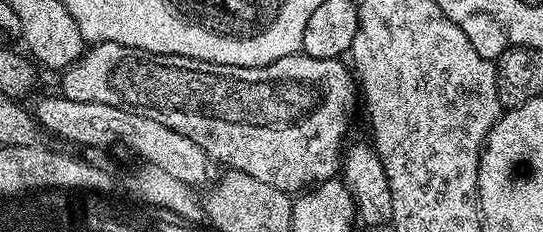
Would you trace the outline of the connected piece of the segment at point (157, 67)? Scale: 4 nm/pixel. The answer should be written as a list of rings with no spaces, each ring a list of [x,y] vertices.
[[[100,41],[91,44],[74,65],[70,65],[61,74],[62,89],[61,96],[79,101],[80,103],[108,103],[108,107],[120,107],[132,111],[136,115],[148,115],[148,119],[156,119],[156,123],[164,123],[164,127],[172,127],[172,131],[180,131],[192,143],[196,143],[210,156],[211,162],[218,161],[222,167],[238,169],[244,175],[252,175],[252,179],[260,179],[260,183],[268,183],[268,187],[276,187],[280,191],[291,195],[299,191],[309,190],[311,187],[331,180],[334,173],[339,172],[344,161],[344,142],[347,140],[346,128],[350,125],[350,112],[354,109],[354,97],[356,101],[356,81],[351,70],[342,66],[343,62],[339,58],[316,59],[301,51],[288,55],[284,59],[276,59],[267,65],[260,67],[236,67],[235,65],[221,65],[220,63],[208,63],[207,61],[197,61],[191,57],[181,57],[180,55],[160,55],[159,53],[149,53],[136,47],[124,47],[120,43],[108,43]]]

